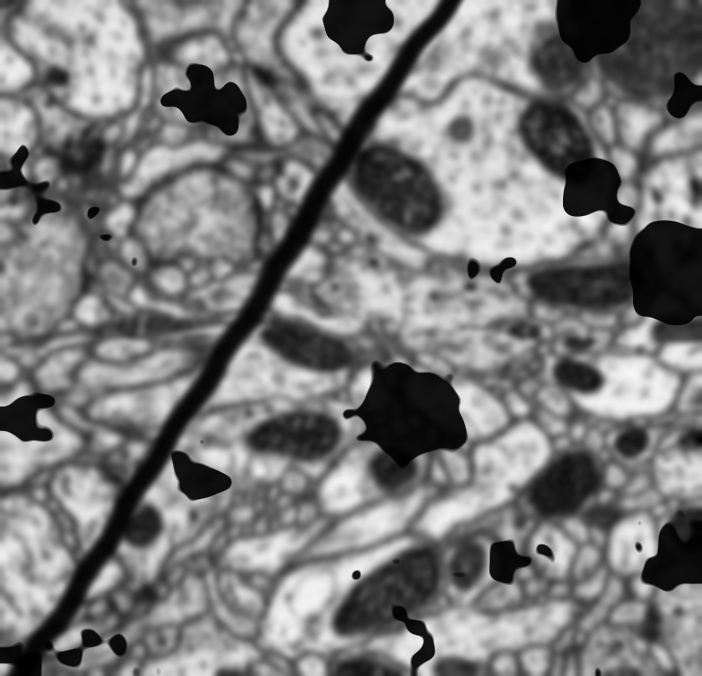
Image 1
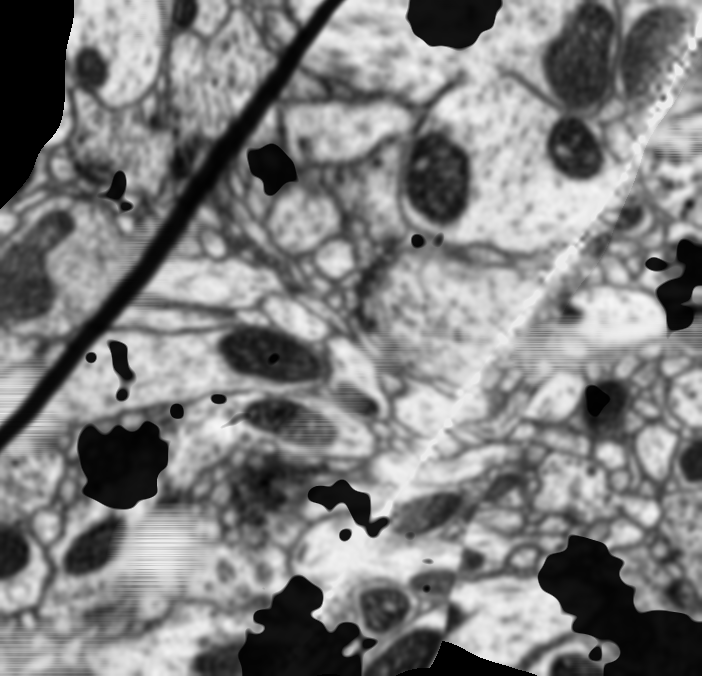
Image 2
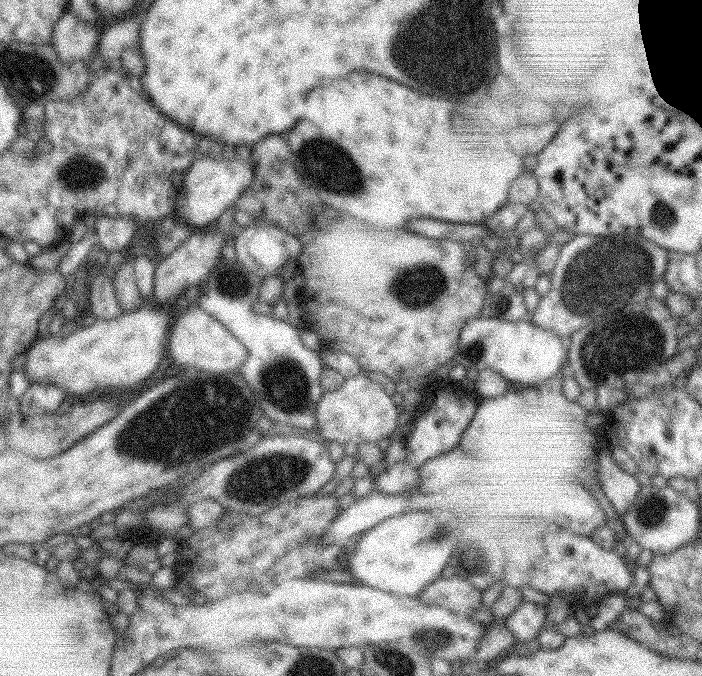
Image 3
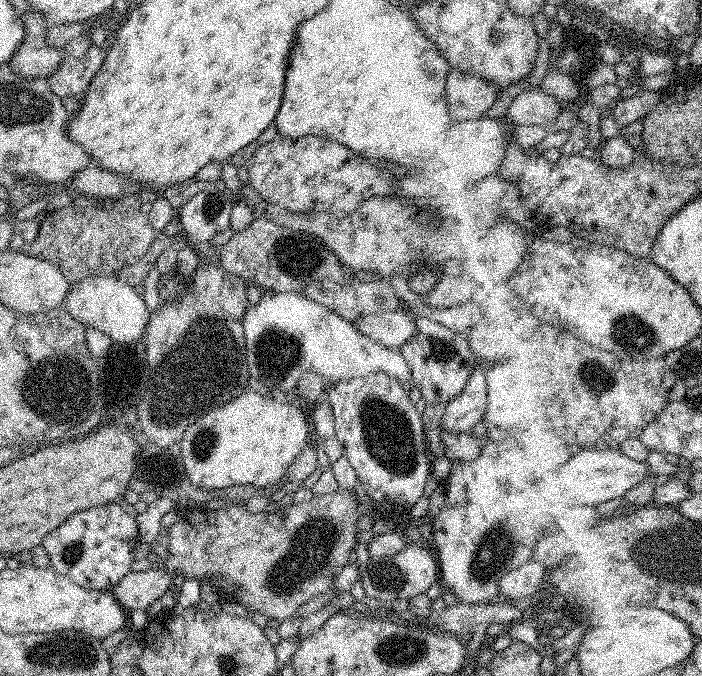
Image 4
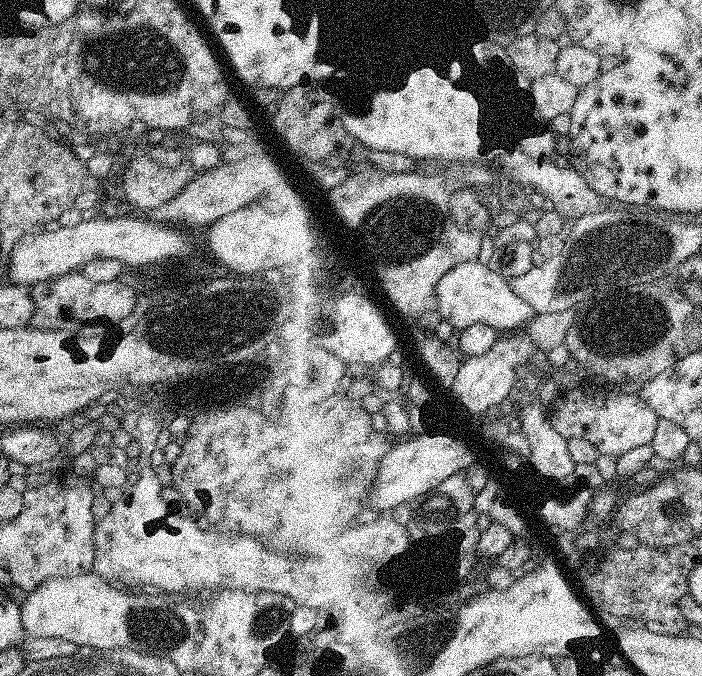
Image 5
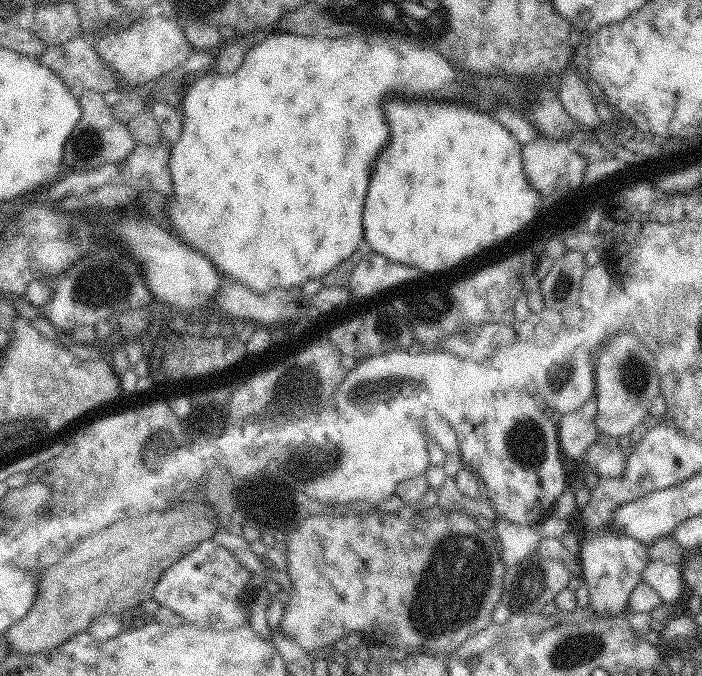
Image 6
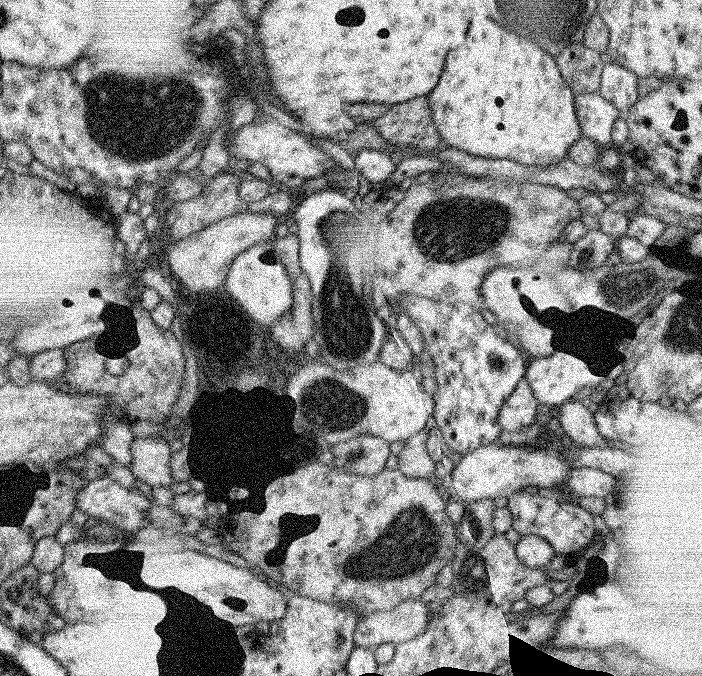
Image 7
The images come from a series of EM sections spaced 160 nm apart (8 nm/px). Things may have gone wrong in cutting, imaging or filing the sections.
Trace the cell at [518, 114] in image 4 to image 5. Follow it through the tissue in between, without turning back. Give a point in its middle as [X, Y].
[579, 66]

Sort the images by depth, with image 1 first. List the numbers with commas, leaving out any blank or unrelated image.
1, 2, 3, 5, 7, 6, 4

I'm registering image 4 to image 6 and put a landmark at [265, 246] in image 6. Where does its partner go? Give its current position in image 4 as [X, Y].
[182, 136]

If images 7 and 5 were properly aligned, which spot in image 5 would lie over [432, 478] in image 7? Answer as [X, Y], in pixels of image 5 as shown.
[383, 409]

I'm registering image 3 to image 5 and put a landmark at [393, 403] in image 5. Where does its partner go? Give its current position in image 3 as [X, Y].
[379, 484]

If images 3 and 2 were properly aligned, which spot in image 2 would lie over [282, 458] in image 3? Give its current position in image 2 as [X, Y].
[323, 416]

